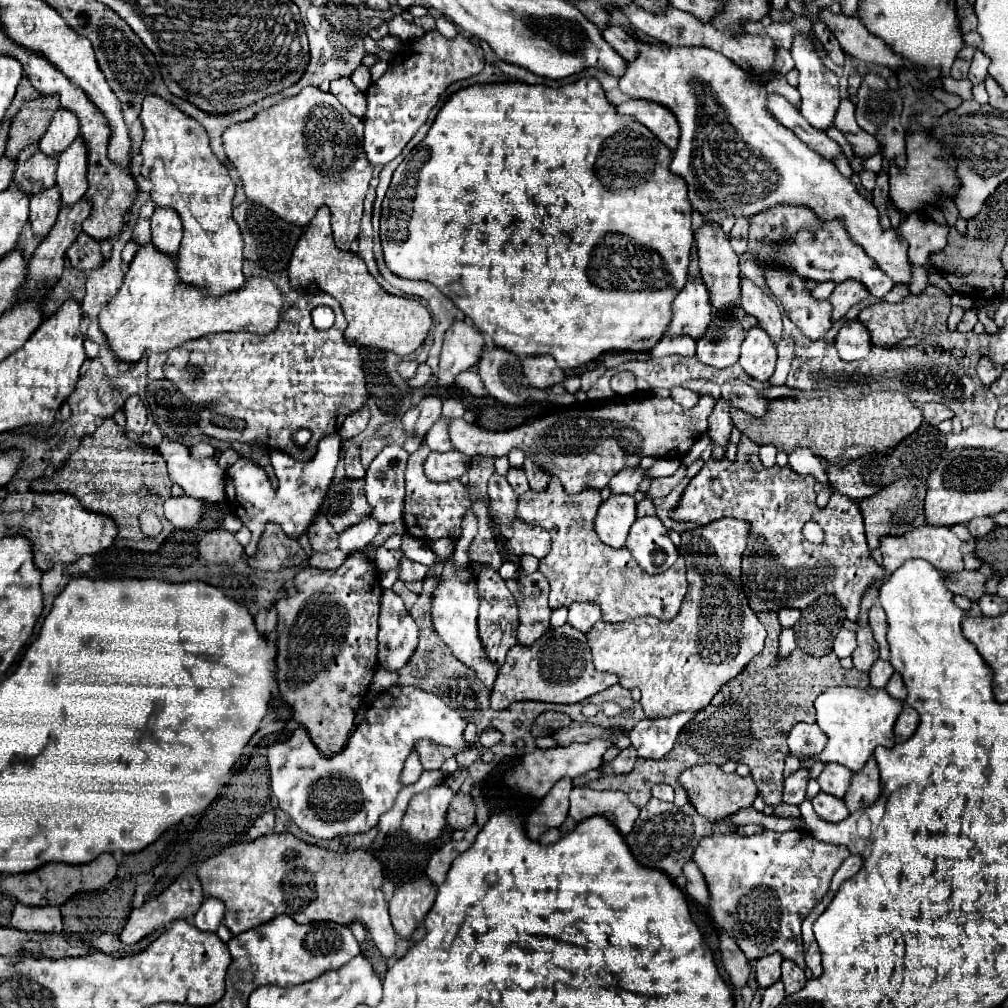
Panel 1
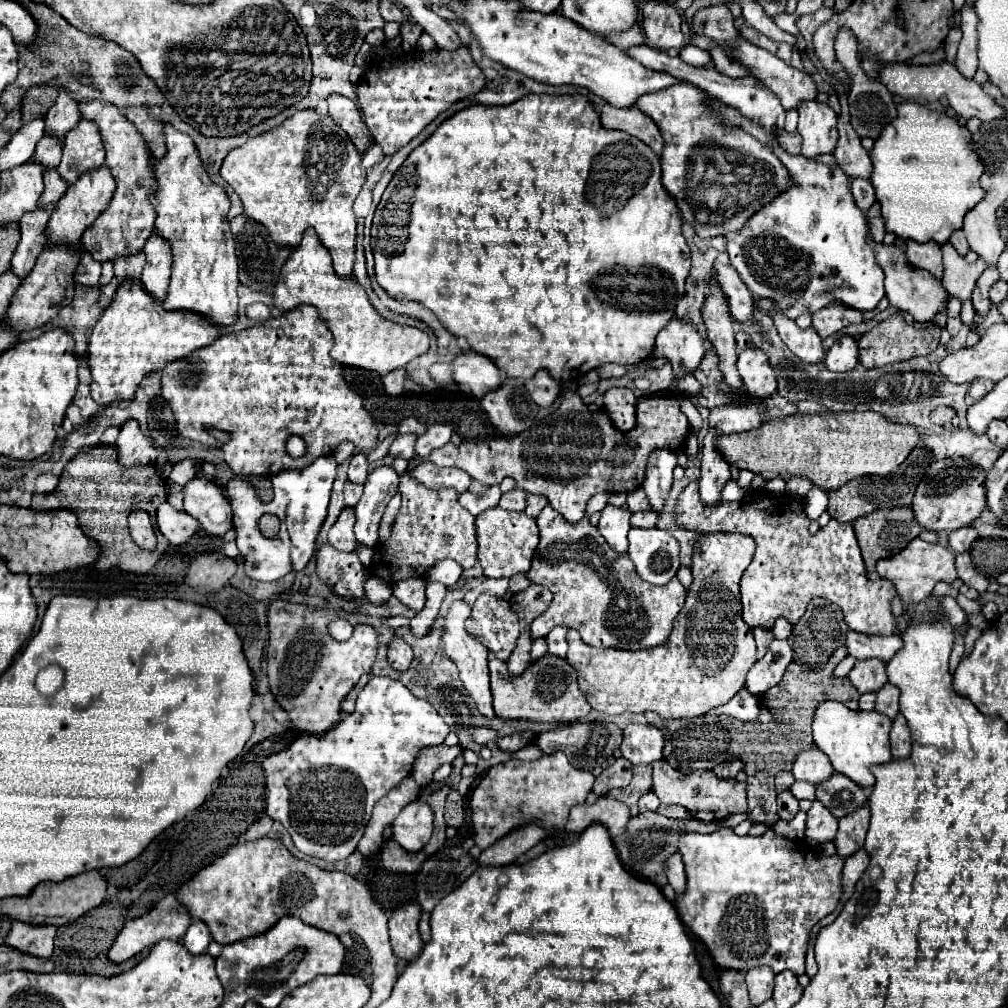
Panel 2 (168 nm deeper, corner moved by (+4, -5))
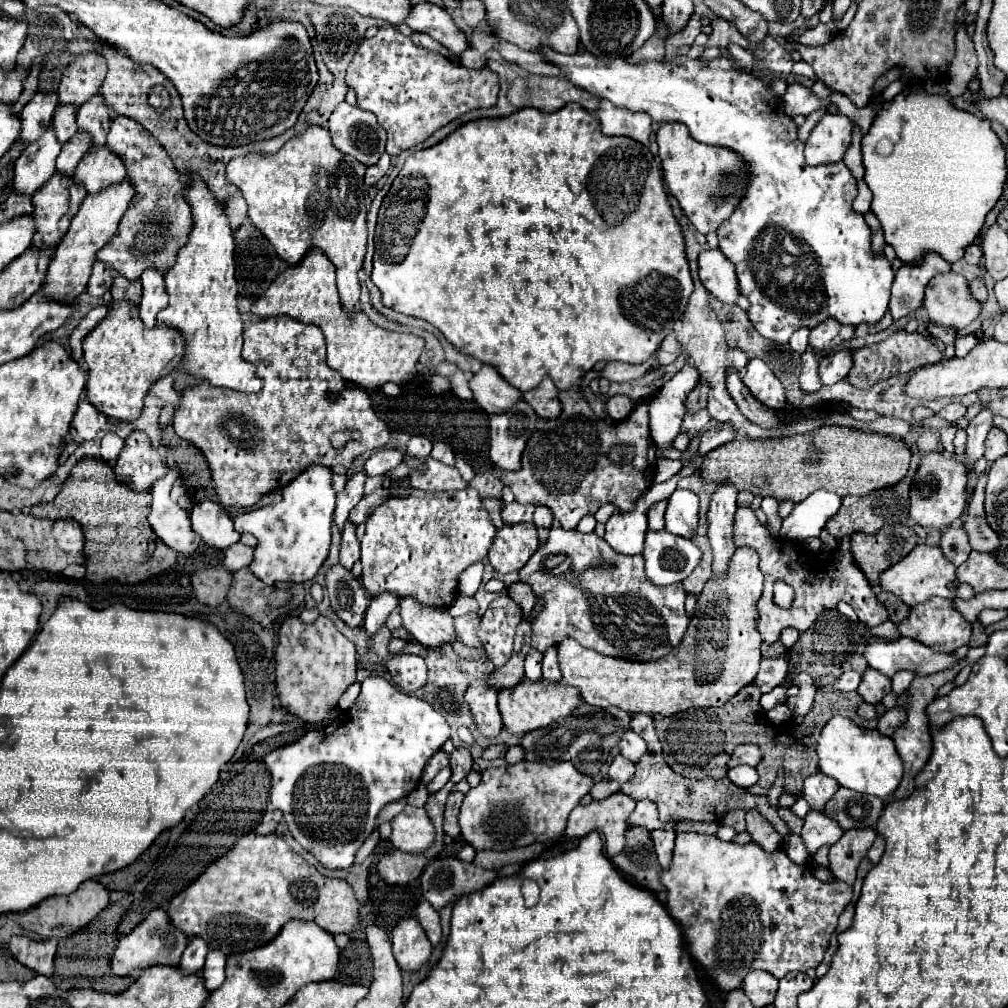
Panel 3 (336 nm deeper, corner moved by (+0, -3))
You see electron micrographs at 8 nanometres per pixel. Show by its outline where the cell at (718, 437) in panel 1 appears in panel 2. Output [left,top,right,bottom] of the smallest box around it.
[698,430,730,506]

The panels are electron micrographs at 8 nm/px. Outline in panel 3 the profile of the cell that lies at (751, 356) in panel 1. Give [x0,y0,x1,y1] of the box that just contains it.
[742,358,786,410]

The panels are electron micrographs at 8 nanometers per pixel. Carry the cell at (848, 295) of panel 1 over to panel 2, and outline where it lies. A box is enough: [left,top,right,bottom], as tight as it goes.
[812,304,862,338]

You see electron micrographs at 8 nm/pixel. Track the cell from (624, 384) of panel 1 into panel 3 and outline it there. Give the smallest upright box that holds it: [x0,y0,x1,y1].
[606,394,634,422]

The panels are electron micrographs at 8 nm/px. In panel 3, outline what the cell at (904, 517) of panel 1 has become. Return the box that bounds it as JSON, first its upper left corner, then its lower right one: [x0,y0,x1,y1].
[850,524,918,584]

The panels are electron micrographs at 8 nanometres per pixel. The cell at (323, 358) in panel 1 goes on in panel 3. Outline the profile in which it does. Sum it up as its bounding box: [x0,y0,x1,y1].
[174,316,390,508]

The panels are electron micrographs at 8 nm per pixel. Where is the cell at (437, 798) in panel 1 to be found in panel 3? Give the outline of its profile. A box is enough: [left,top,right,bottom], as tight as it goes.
[390,804,436,854]

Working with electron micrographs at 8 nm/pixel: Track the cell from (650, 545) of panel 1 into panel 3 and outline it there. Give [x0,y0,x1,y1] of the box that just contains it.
[642,530,702,586]

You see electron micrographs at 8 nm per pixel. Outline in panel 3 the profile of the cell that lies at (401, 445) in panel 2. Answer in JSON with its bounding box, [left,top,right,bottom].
[364,448,404,476]

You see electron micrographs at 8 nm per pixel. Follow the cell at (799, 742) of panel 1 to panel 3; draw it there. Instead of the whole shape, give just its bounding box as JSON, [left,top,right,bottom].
[802,772,840,810]

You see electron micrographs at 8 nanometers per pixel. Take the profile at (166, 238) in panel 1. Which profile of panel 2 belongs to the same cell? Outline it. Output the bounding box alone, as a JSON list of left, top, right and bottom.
[142,236,170,302]

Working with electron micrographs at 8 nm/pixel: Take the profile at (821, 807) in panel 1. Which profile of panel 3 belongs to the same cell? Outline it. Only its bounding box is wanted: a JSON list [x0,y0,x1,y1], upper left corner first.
[800,810,842,854]

